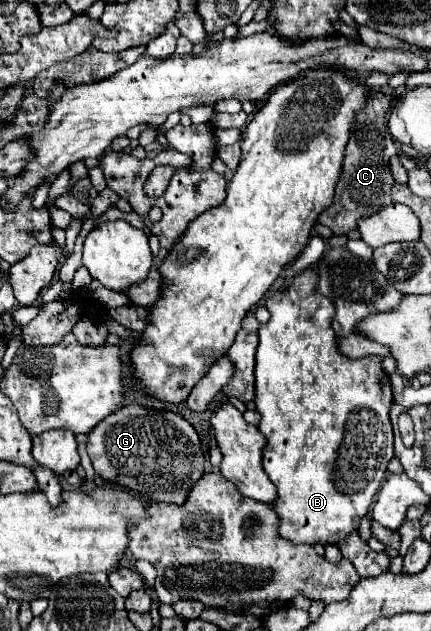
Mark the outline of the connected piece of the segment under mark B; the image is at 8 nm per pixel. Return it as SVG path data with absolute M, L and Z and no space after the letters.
M304 270L302 274L298 274L286 294L282 294L282 292L270 294L266 298L266 308L270 312L270 320L268 320L268 324L260 326L260 344L258 344L258 352L256 352L254 404L256 404L256 410L262 416L258 430L266 438L266 446L264 446L264 452L262 452L262 468L278 490L278 496L270 506L278 514L280 536L284 540L294 542L294 544L310 544L310 546L312 544L336 544L338 540L344 540L354 530L358 530L360 520L368 514L368 508L370 508L376 492L380 490L380 484L386 478L386 472L388 472L386 466L394 456L394 448L392 448L394 436L392 436L392 424L390 424L390 418L388 418L388 412L390 412L390 406L392 406L390 378L384 374L378 356L366 356L366 358L360 358L360 360L350 360L350 358L346 358L338 352L336 334L330 328L332 314L336 310L334 310L334 304L328 298L324 298L316 292L316 272L314 270Z

